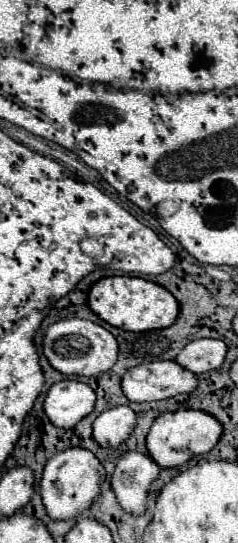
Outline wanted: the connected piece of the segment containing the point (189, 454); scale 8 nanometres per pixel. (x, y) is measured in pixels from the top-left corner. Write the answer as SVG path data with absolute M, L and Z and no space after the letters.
M180 409L180 411L164 413L154 421L146 437L146 447L148 447L150 457L160 467L178 467L186 463L188 459L192 459L194 455L208 453L218 443L220 435L222 435L222 425L210 413L194 411L194 409Z

